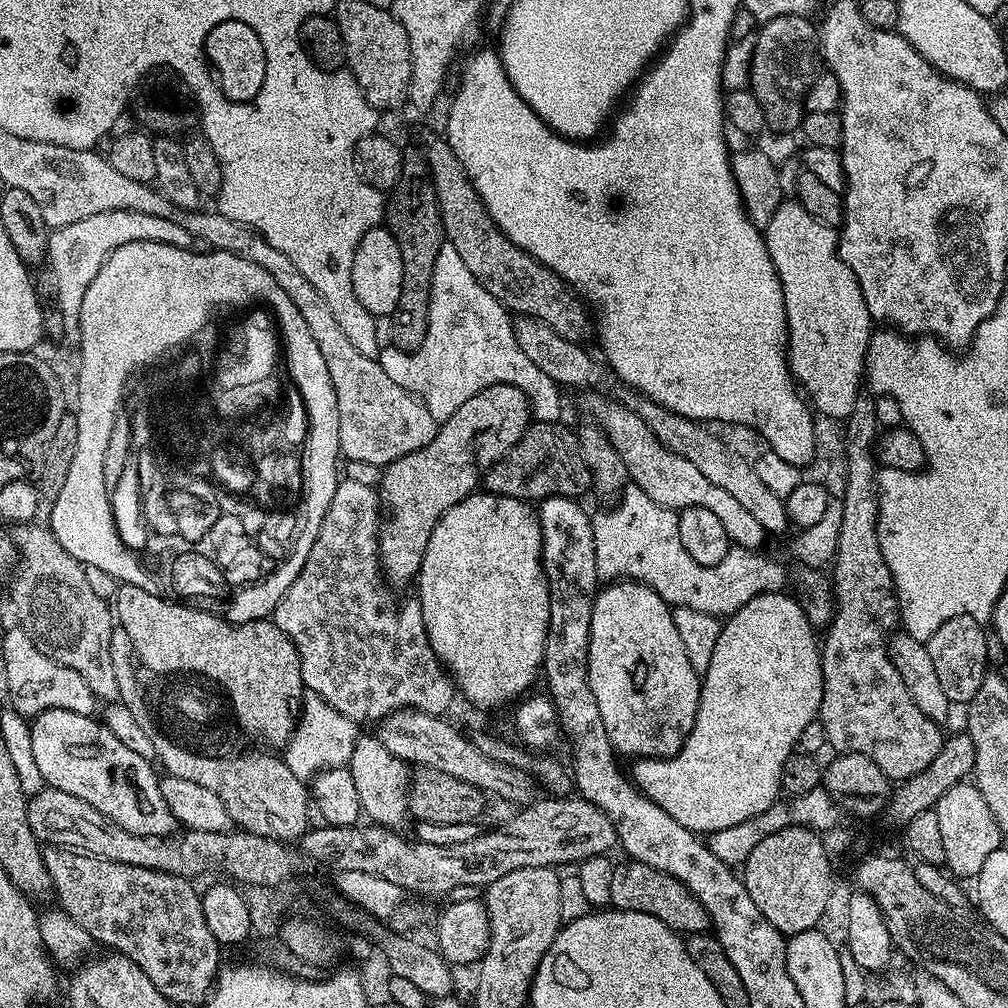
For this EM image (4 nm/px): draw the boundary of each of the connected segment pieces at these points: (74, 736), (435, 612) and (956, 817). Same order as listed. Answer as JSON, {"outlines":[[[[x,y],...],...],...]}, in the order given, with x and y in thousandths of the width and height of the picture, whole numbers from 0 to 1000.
{"outlines":[[[[51,702],[38,707],[31,715],[30,721],[30,740],[34,740],[34,757],[38,759],[38,768],[47,781],[65,784],[89,796],[93,804],[105,808],[105,812],[121,819],[121,823],[129,823],[129,827],[170,830],[176,824],[173,808],[169,808],[169,800],[165,800],[161,792],[156,763],[145,752],[133,748],[133,744],[121,740],[121,736],[117,736],[117,732],[113,732],[113,728],[109,728],[109,724],[98,713],[73,708],[73,704]]],[[[479,486],[446,502],[446,506],[442,506],[442,510],[438,510],[435,522],[431,522],[431,526],[427,530],[427,538],[423,538],[423,550],[417,559],[415,572],[415,580],[417,579],[415,594],[419,601],[419,617],[423,621],[423,629],[431,649],[443,663],[444,670],[448,672],[455,689],[461,690],[472,702],[496,702],[499,698],[506,697],[505,699],[507,699],[509,696],[515,695],[525,686],[523,683],[537,670],[540,658],[540,634],[546,617],[546,589],[544,588],[544,578],[540,572],[540,563],[536,557],[537,546],[536,514],[530,507],[529,501],[505,492],[492,492],[488,488]]],[[[967,777],[947,778],[942,780],[942,784],[938,784],[938,788],[935,788],[935,792],[931,792],[927,804],[931,808],[931,819],[935,823],[939,864],[948,871],[967,871],[974,863],[978,851],[982,851],[986,843],[994,840],[994,826],[986,808],[982,808],[982,800],[978,800],[978,792],[974,792]]]]}

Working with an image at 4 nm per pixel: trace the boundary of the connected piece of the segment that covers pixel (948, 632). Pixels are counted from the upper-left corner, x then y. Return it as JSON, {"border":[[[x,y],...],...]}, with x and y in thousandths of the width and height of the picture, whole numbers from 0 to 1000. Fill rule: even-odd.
{"border":[[[951,611],[942,613],[942,617],[935,617],[935,621],[931,621],[931,625],[927,625],[927,629],[919,636],[923,654],[927,657],[927,666],[931,669],[941,699],[959,700],[966,688],[970,688],[981,666],[979,630],[981,631],[981,628],[977,620],[961,611]]]}

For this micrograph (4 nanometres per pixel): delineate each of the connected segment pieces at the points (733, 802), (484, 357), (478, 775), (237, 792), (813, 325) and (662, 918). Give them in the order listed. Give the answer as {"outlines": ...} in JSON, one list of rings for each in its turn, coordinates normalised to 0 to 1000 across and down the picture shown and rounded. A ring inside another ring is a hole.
{"outlines":[[[[781,586],[757,587],[740,601],[733,603],[729,609],[721,612],[717,616],[712,638],[708,640],[708,653],[704,653],[704,661],[696,673],[694,681],[694,695],[692,696],[692,708],[688,716],[688,724],[681,732],[677,744],[672,750],[661,750],[658,752],[635,752],[631,758],[625,762],[625,773],[639,789],[644,790],[669,815],[677,815],[681,823],[691,827],[705,827],[712,823],[720,823],[720,819],[732,819],[732,815],[740,815],[740,812],[748,812],[748,808],[756,808],[764,804],[764,800],[775,789],[776,783],[774,773],[776,772],[776,760],[780,760],[780,752],[784,752],[791,741],[793,729],[800,720],[811,713],[815,700],[815,685],[817,684],[817,674],[815,673],[815,661],[813,660],[813,643],[812,642],[811,624],[804,618],[798,608],[798,602],[794,600],[793,594],[789,590],[781,591]]],[[[440,241],[438,248],[435,248],[435,260],[431,260],[431,276],[429,277],[429,287],[427,288],[427,312],[425,313],[425,322],[423,323],[423,336],[419,343],[410,349],[400,349],[391,344],[379,345],[376,351],[376,359],[379,367],[383,367],[383,372],[395,383],[399,383],[403,388],[414,394],[418,401],[427,407],[427,411],[434,419],[445,417],[470,391],[482,387],[482,383],[491,381],[505,381],[514,383],[522,391],[524,401],[528,404],[529,414],[537,421],[550,421],[557,416],[560,405],[556,402],[556,390],[558,385],[547,377],[545,372],[540,371],[534,364],[522,355],[521,348],[514,343],[511,338],[511,323],[509,314],[499,302],[495,302],[481,288],[474,276],[466,272],[462,260],[458,260],[458,255],[454,248],[446,241]]],[[[400,702],[398,706],[387,708],[383,714],[376,715],[375,722],[375,731],[383,744],[406,760],[438,764],[438,768],[446,768],[446,772],[454,772],[475,782],[485,791],[505,794],[511,800],[521,800],[533,793],[534,778],[525,767],[503,762],[500,758],[482,752],[476,742],[467,733],[463,734],[440,710],[428,710],[425,706]]],[[[118,621],[112,622],[111,624],[111,632],[109,633],[109,657],[113,657],[113,670],[117,676],[117,688],[119,689],[118,697],[123,698],[125,704],[129,704],[129,708],[133,708],[133,712],[137,716],[139,723],[149,731],[149,736],[153,736],[155,754],[160,763],[163,761],[162,765],[166,769],[172,770],[173,772],[186,772],[186,774],[192,776],[196,780],[204,780],[204,784],[208,784],[211,788],[216,788],[216,792],[220,792],[220,796],[224,796],[224,804],[228,804],[228,812],[235,822],[243,825],[251,825],[253,829],[259,829],[265,833],[284,833],[287,835],[297,834],[298,830],[307,824],[307,779],[292,769],[288,764],[288,760],[284,760],[284,756],[275,749],[276,743],[270,737],[267,737],[267,734],[259,733],[257,727],[249,726],[249,723],[246,723],[245,719],[242,719],[238,708],[235,706],[233,694],[230,693],[230,688],[226,685],[225,679],[222,679],[220,675],[214,674],[213,671],[208,671],[205,667],[194,666],[194,664],[151,663],[151,660],[146,659],[146,655],[143,655],[139,651],[138,643],[135,643],[135,638],[134,635],[131,635],[131,630],[125,629],[125,625]]],[[[778,196],[763,222],[756,227],[756,233],[778,293],[782,320],[782,363],[805,404],[813,412],[814,409],[825,417],[836,419],[840,417],[843,407],[847,407],[849,396],[855,392],[857,356],[867,328],[867,318],[855,296],[851,276],[847,276],[843,264],[835,260],[830,227],[809,218],[793,198]]],[[[620,852],[618,856],[612,856],[608,860],[605,871],[608,902],[645,907],[673,927],[690,927],[703,920],[704,914],[698,908],[698,900],[690,894],[688,887],[685,887],[685,883],[676,873],[665,871],[665,867],[657,867],[657,863],[649,863],[649,859],[641,859],[632,853]]]]}

